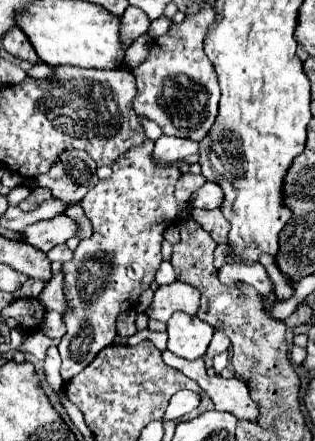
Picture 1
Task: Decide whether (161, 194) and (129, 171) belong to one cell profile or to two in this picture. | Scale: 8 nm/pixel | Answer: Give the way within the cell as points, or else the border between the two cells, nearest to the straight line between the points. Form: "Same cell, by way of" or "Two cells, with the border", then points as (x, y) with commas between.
Same cell, by way of (146, 190)

